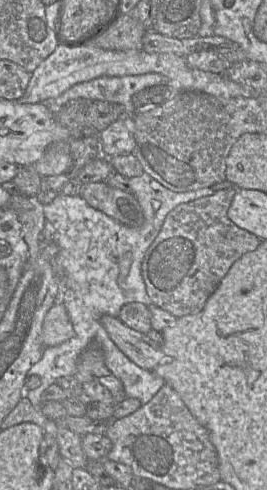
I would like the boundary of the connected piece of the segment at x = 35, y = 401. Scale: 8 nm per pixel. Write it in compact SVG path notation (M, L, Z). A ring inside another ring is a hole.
M146 172L128 181L130 192L138 200L144 214L144 222L137 228L125 226L96 210L81 196L59 194L51 203L43 206L45 219L56 232L58 264L62 267L59 300L56 303L65 306L75 335L58 346L46 347L42 358L26 373L22 397L27 398L36 409L40 409L42 395L50 385L62 376L74 375L80 354L91 343L96 343L102 348L107 368L122 381L127 397L137 398L141 405L148 403L154 397L165 384L165 380L153 370L143 369L132 362L111 340L100 318L103 315L118 317L121 307L127 303L140 302L147 306L152 305L146 292L141 266L146 251L158 236L171 210L180 204L213 195L219 190L240 189L228 180L224 180L211 187L176 193L164 187ZM33 375L41 378L41 384L33 390L28 390L26 380Z

